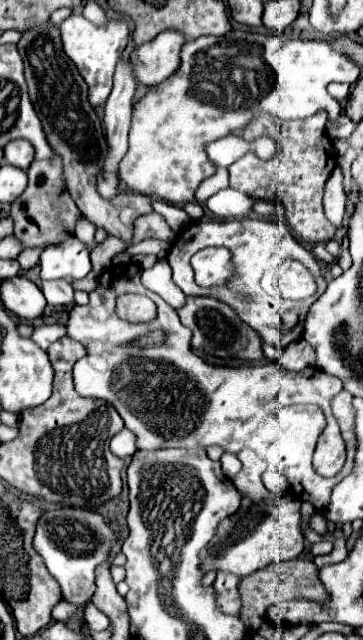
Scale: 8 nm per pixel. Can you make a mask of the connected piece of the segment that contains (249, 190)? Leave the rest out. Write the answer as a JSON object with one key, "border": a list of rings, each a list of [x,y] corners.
{"border":[[[317,112],[311,118],[291,120],[283,122],[283,118],[277,116],[258,114],[255,120],[251,120],[241,136],[247,142],[253,142],[259,136],[271,136],[277,144],[277,152],[271,160],[261,160],[257,154],[247,152],[237,162],[229,166],[231,174],[231,188],[241,190],[253,198],[277,198],[287,210],[287,222],[289,226],[309,244],[317,242],[329,242],[337,228],[327,220],[323,214],[323,186],[327,178],[331,176],[333,168],[337,166],[337,150],[331,142],[331,138],[325,132],[327,112]]]}

